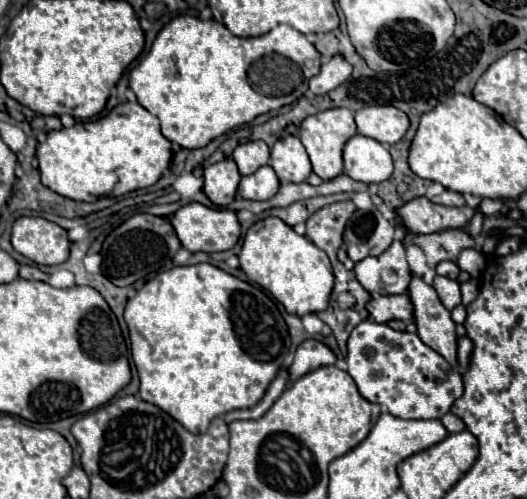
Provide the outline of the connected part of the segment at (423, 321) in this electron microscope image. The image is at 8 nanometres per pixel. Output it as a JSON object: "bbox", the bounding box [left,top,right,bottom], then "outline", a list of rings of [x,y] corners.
{"bbox":[408,274,456,366],"outline":[[[412,274],[408,296],[414,308],[416,334],[448,364],[456,366],[456,324],[452,322],[450,312],[442,306],[434,286]]]}

